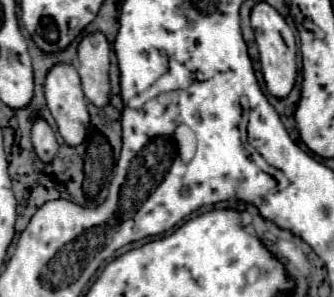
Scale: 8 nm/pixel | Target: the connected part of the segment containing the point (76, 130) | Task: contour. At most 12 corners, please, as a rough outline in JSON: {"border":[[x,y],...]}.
{"border":[[55,64],[45,98],[59,134],[79,146],[87,98],[73,64]]}

